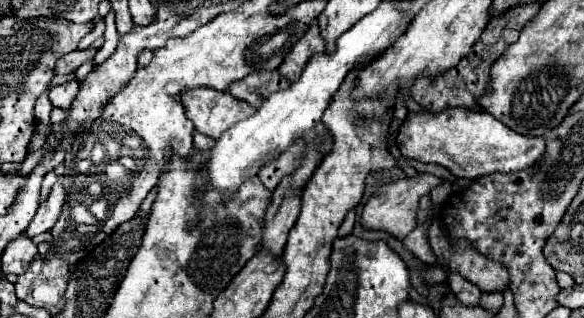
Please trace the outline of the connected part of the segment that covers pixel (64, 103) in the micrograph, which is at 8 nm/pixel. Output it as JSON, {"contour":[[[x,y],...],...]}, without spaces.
{"contour":[[[75,80],[73,82],[67,82],[67,84],[61,84],[61,86],[55,86],[49,92],[49,100],[51,100],[53,106],[57,106],[61,110],[69,110],[71,102],[77,96],[77,90],[79,90],[79,84]]]}

